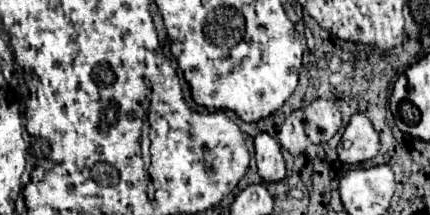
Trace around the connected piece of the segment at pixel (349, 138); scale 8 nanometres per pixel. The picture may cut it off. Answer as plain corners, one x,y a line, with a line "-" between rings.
354,114
338,144
338,160
344,164
360,164
378,154
380,138
372,122
364,114

